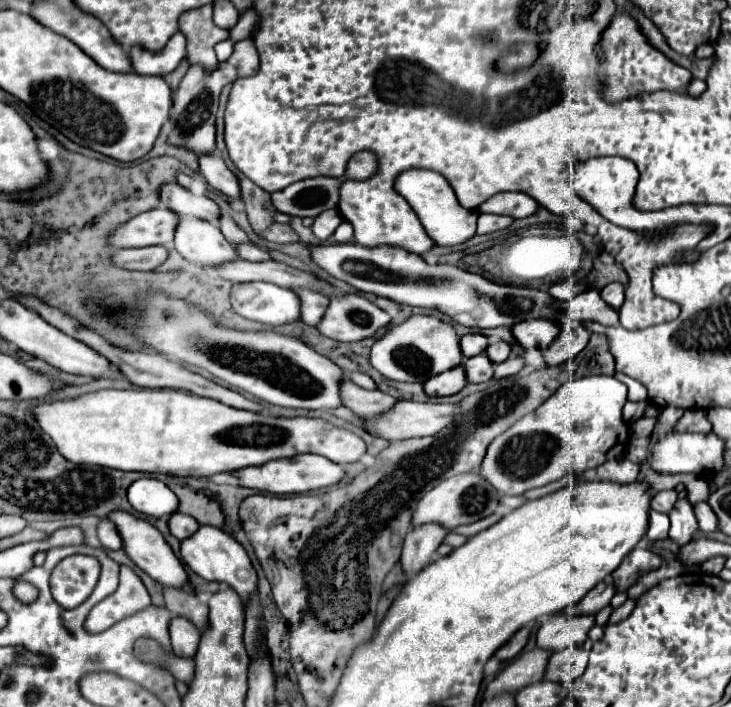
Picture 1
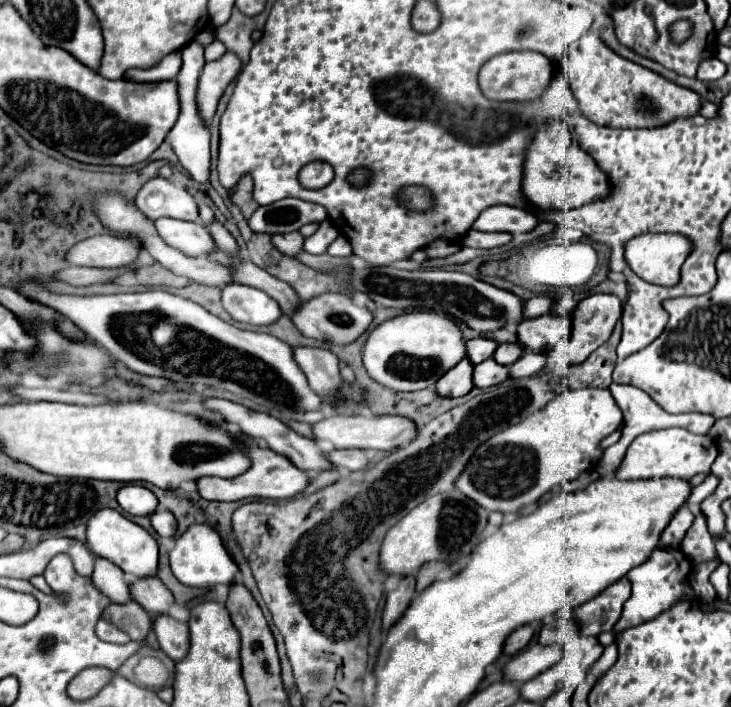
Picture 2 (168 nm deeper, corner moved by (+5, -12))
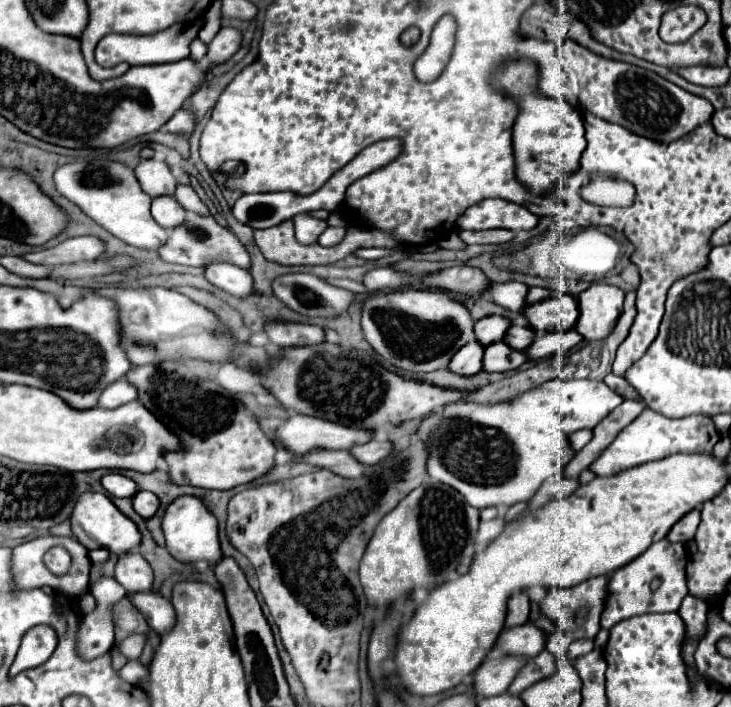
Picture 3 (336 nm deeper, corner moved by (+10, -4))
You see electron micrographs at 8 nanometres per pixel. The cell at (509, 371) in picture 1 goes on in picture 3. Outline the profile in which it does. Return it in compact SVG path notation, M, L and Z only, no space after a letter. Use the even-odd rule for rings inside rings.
M576 330L570 332L544 332L538 334L534 344L526 350L530 360L540 360L554 356L556 352L568 352L572 346L576 346L582 340L582 336Z

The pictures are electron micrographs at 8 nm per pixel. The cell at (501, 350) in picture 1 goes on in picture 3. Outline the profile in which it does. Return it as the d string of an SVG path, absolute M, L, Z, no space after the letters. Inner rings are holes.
M512 326L504 338L504 342L516 350L528 348L532 344L532 340L534 340L534 330L532 328L520 328L520 326Z

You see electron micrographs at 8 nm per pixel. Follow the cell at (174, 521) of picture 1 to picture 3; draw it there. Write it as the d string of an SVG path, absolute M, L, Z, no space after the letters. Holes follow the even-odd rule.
M140 490L136 492L136 496L132 498L132 506L134 510L142 516L142 518L150 518L156 510L158 510L158 498L152 492Z

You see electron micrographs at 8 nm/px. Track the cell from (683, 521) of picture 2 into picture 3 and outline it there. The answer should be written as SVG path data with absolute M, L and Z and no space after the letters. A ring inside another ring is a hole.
M700 508L688 512L678 524L674 524L674 528L666 536L666 540L670 540L670 542L688 542L696 536L698 524L700 524Z

